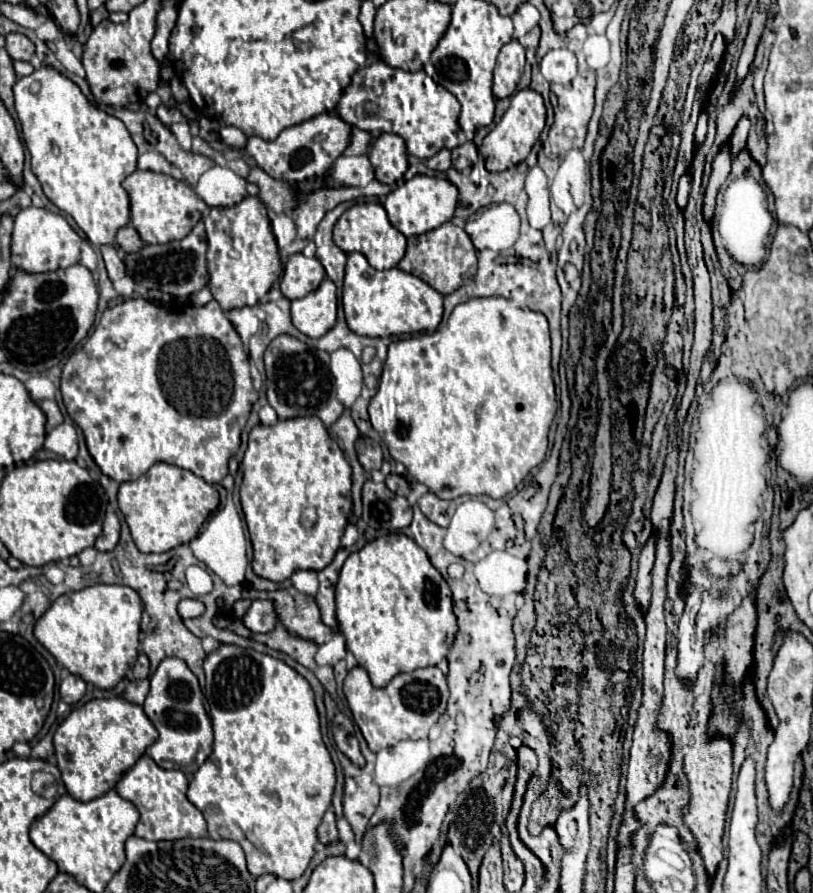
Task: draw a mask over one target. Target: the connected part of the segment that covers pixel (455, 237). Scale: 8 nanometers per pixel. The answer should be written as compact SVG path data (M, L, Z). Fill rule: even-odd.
M444 222L436 230L420 236L410 236L406 254L400 260L398 268L412 276L418 276L440 294L450 294L476 274L476 248L470 236L460 226L456 226L454 222Z

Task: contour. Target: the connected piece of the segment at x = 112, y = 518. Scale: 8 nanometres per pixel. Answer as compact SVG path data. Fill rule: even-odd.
M108 512L106 518L104 518L104 530L98 536L94 548L98 552L110 552L118 544L118 538L120 538L120 522L118 522L118 516L114 512Z

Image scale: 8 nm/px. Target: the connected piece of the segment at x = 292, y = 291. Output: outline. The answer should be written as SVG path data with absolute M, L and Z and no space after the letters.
M292 254L284 266L284 276L280 282L282 294L288 300L302 298L316 290L324 280L326 272L318 258L308 258L304 254Z

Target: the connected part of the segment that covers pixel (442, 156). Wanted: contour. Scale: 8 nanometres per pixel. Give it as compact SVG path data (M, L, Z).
M440 150L434 158L426 160L426 166L428 166L430 170L446 172L446 170L452 166L452 160L450 160L450 150Z

